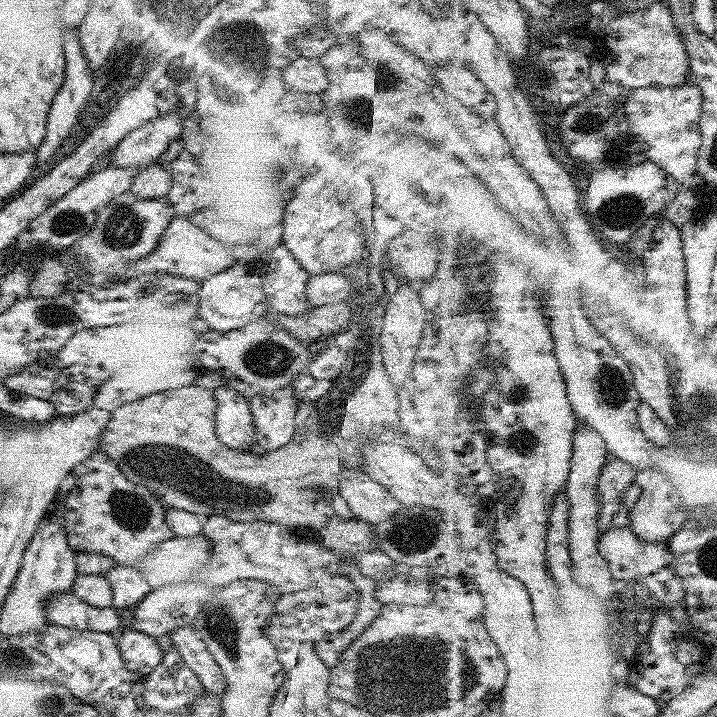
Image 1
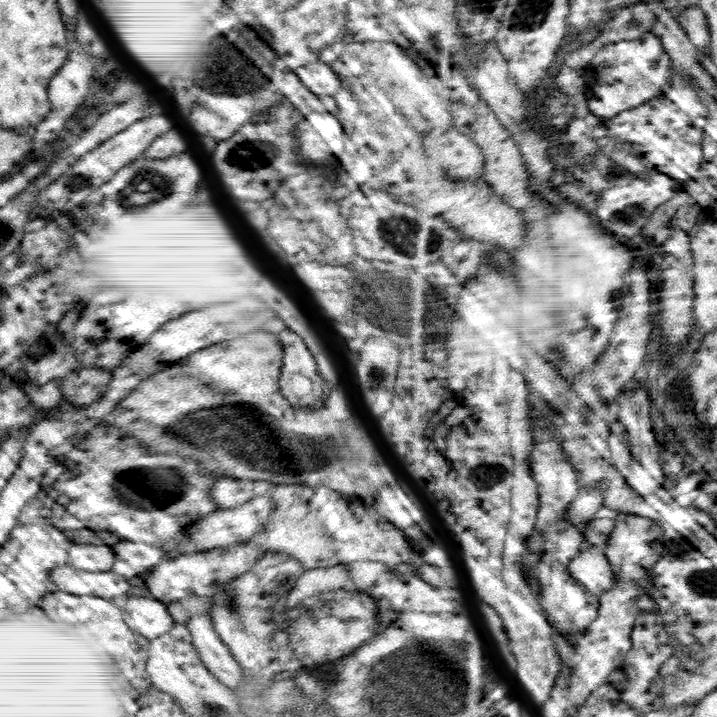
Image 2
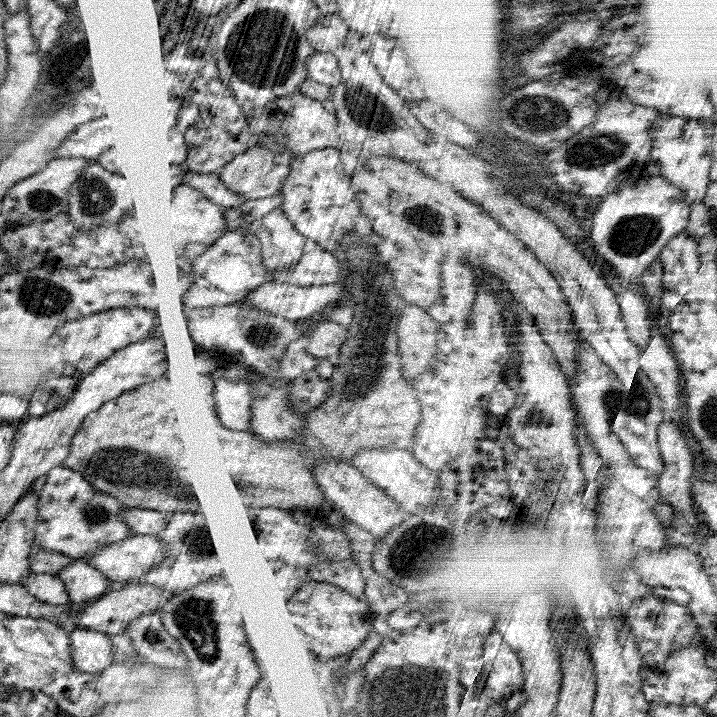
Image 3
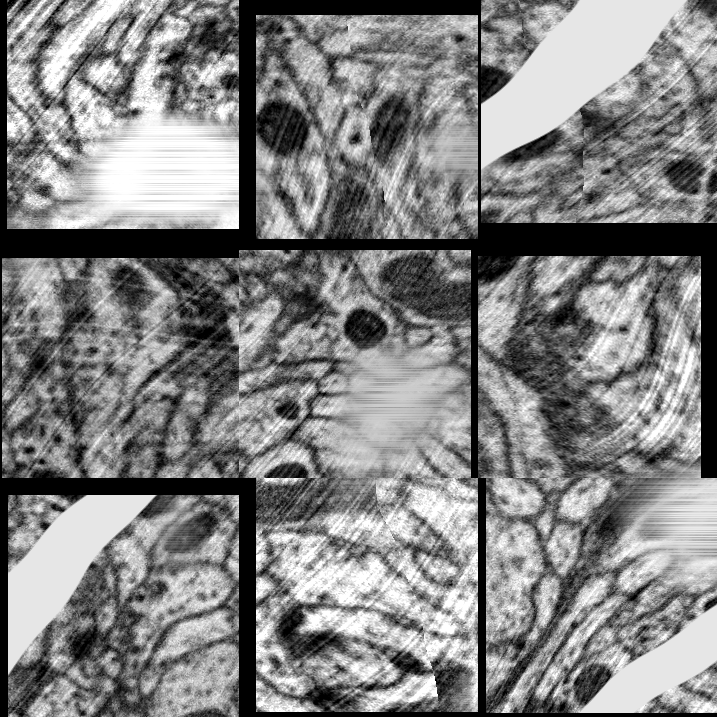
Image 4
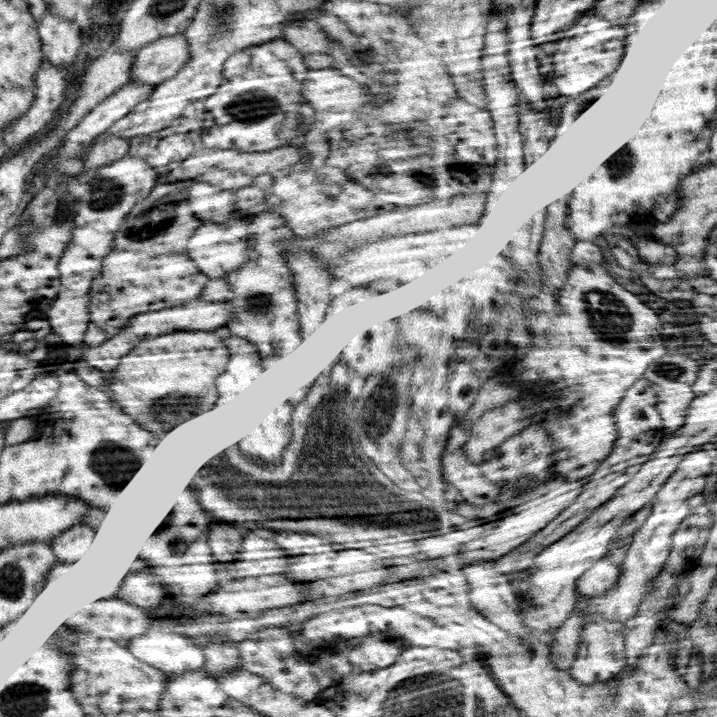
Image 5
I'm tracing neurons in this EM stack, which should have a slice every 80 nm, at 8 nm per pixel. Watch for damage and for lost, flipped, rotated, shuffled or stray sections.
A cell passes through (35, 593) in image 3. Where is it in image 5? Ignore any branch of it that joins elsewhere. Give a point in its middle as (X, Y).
(78, 544)

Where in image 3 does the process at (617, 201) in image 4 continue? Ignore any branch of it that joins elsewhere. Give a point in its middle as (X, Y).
(319, 199)

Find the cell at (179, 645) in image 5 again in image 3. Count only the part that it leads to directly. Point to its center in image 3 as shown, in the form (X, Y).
(90, 652)

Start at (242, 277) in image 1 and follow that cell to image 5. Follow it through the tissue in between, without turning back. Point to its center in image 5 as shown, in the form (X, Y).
(216, 250)

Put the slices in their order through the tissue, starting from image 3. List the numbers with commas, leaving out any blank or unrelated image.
3, 1, 2, 4, 5

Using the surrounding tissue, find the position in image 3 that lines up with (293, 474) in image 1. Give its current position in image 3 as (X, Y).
(305, 458)

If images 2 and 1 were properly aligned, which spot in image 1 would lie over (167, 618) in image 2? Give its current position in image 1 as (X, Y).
(165, 646)

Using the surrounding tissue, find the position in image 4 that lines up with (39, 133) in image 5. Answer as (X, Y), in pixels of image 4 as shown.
(543, 648)

